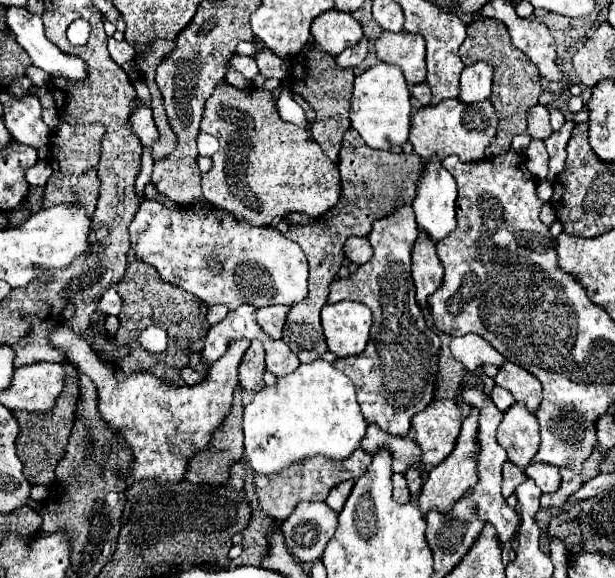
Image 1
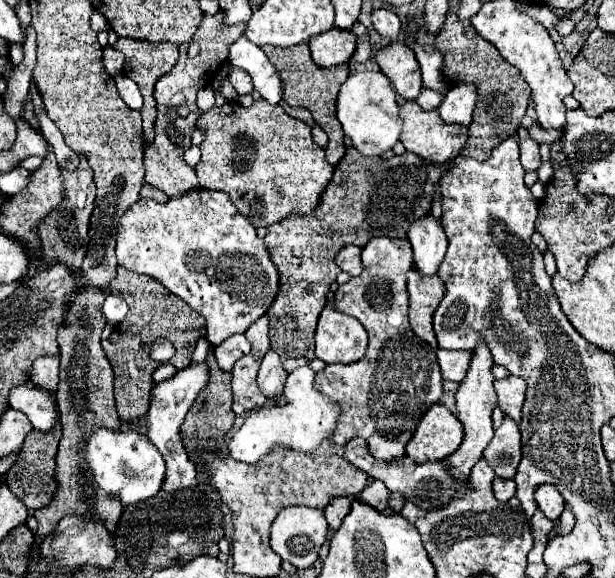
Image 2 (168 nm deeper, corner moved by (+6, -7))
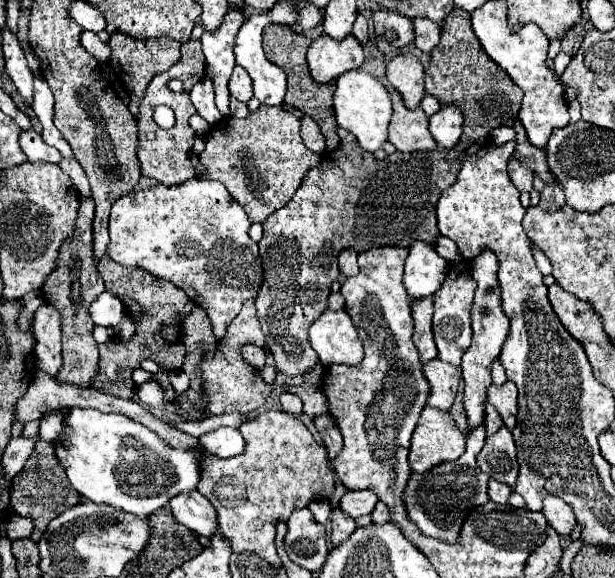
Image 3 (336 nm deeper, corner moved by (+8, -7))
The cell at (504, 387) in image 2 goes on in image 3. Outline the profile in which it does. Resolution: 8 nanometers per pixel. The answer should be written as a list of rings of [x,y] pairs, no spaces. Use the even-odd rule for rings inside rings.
[[[507,381],[505,385],[497,387],[491,385],[487,389],[487,401],[497,409],[507,429],[513,429],[517,423],[517,387],[515,383]]]

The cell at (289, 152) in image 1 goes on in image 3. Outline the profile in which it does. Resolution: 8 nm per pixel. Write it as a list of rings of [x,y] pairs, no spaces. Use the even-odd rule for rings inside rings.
[[[261,105],[255,113],[251,113],[245,119],[235,117],[221,119],[207,135],[207,147],[199,155],[201,163],[207,169],[207,179],[221,181],[233,195],[233,199],[245,209],[251,223],[263,223],[273,211],[281,209],[293,197],[309,167],[315,167],[319,163],[319,155],[303,145],[299,127],[301,127],[299,119],[287,113],[281,105]]]

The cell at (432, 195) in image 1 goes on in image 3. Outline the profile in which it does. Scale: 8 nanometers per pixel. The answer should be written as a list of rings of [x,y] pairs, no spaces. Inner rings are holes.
[[[413,243],[405,261],[403,285],[411,301],[433,295],[445,281],[449,263],[427,243]]]

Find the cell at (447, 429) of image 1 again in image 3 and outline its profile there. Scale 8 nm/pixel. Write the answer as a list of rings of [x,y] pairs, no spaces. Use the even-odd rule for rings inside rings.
[[[425,407],[411,437],[411,469],[415,473],[425,473],[439,463],[459,459],[463,451],[465,435],[459,431],[451,413]]]

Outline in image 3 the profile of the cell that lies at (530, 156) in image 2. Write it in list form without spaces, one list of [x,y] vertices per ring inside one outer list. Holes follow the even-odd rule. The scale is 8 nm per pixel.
[[[509,159],[509,179],[511,183],[521,191],[521,193],[529,193],[533,189],[533,173],[525,171],[525,167],[521,167],[521,163],[517,163],[517,159]]]

